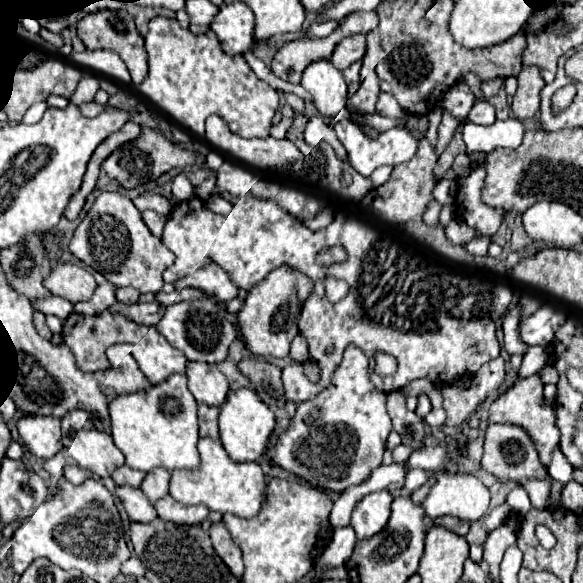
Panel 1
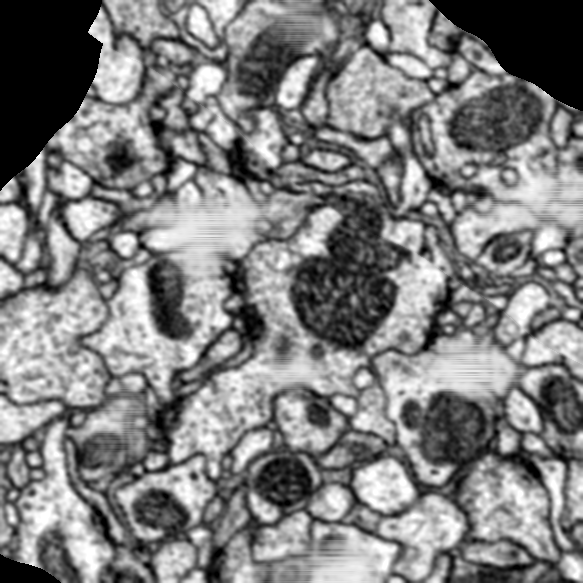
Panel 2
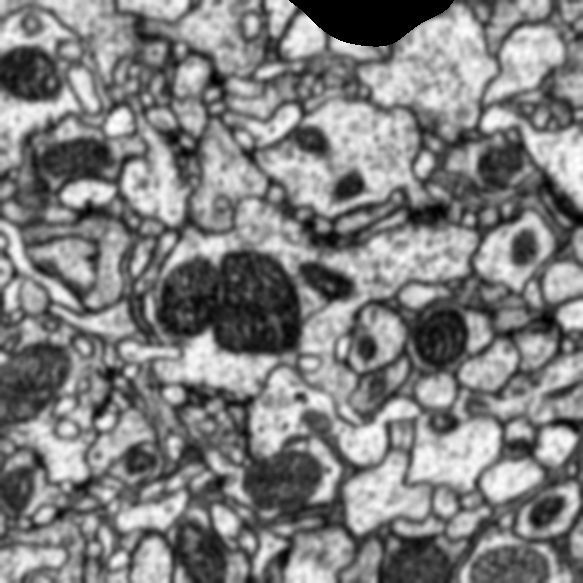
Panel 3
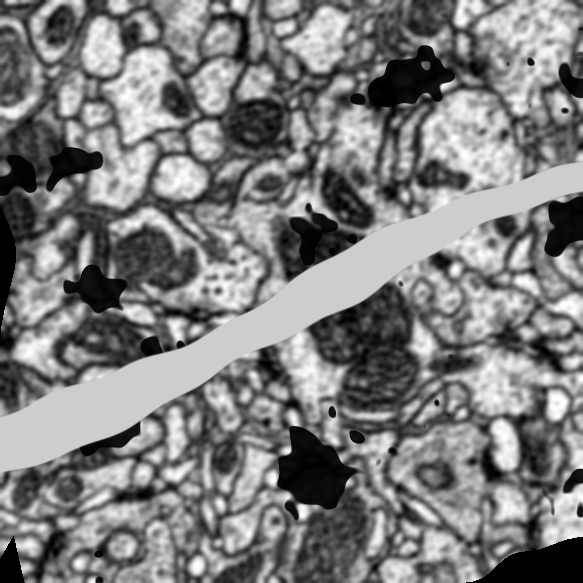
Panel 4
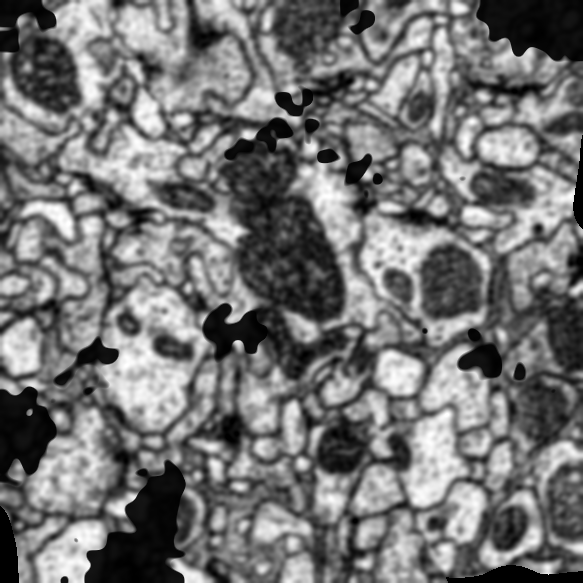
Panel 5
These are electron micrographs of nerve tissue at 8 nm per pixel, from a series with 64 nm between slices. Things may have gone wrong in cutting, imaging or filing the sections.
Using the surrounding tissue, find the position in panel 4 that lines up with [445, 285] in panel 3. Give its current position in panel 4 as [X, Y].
[304, 113]

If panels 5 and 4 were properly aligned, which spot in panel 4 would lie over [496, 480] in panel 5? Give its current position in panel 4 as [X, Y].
[77, 76]

